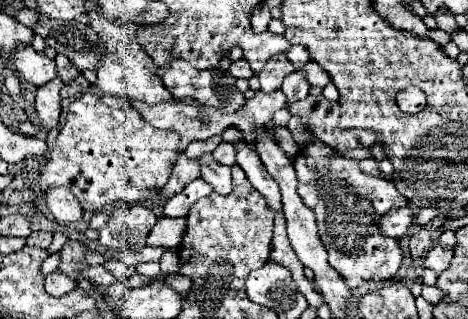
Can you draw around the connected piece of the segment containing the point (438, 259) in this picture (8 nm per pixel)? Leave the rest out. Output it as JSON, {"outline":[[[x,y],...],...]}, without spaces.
{"outline":[[[434,244],[424,258],[424,266],[434,270],[436,274],[440,274],[448,268],[450,260],[452,260],[452,248],[444,248],[442,244]]]}

